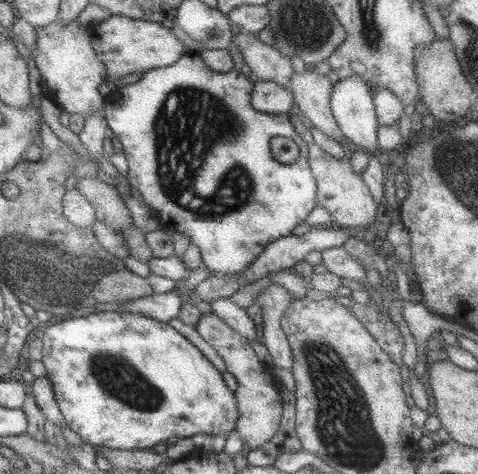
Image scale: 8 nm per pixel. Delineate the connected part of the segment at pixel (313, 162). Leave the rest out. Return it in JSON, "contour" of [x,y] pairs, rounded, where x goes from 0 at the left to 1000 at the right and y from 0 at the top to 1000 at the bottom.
{"contour":[[[659,302],[646,304],[646,346],[653,359],[653,373],[661,380],[663,409],[661,409],[661,437],[678,437],[690,458],[697,462],[697,477],[711,481],[755,481],[766,475],[776,483],[776,498],[785,494],[782,468],[787,468],[787,456],[791,447],[791,430],[778,416],[778,405],[766,395],[766,388],[757,382],[755,369],[741,363],[728,333],[715,333],[715,338],[703,338],[695,329],[678,323],[674,312],[667,312]]]}

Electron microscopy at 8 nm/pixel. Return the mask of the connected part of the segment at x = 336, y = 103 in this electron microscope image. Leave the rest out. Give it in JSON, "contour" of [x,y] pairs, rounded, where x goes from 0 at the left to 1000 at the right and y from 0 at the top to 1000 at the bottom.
{"contour":[[[751,154],[726,160],[697,179],[690,219],[720,289],[736,295],[741,304],[762,312],[774,325],[799,327],[795,310],[791,310],[789,270],[795,262],[780,217],[776,184],[770,175],[764,175],[764,167],[757,167]]]}

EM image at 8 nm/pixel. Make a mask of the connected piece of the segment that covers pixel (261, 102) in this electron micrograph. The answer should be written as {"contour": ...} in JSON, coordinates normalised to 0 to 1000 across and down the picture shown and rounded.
{"contour":[[[563,169],[533,173],[525,190],[525,222],[544,236],[605,238],[615,219],[607,190]]]}

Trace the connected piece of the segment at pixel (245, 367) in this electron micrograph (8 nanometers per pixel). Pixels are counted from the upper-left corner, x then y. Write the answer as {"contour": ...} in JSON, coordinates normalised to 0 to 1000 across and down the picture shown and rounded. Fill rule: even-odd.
{"contour":[[[448,660],[421,665],[408,694],[431,722],[452,736],[452,743],[467,755],[475,783],[494,795],[492,838],[502,882],[498,882],[492,905],[500,911],[504,926],[519,937],[525,949],[563,932],[577,916],[594,873],[594,848],[584,825],[588,812],[567,787],[565,772],[540,757],[523,728],[525,722],[513,709]]]}

